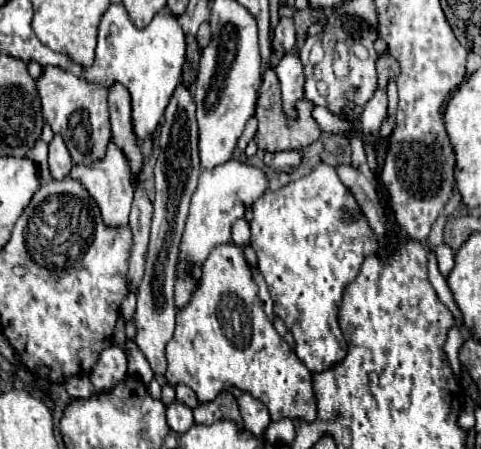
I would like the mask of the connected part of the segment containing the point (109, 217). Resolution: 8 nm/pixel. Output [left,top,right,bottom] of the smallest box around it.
[69,142,133,226]

